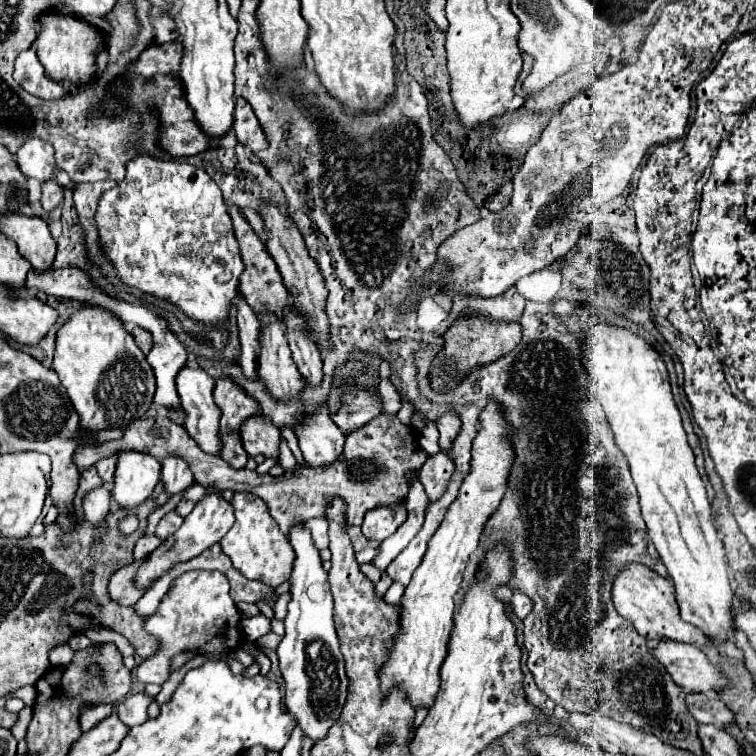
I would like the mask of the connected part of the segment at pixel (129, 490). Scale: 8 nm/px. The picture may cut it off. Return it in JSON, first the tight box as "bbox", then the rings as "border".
{"bbox":[111,451,161,509],"border":[[[119,451],[115,457],[117,471],[111,495],[119,507],[131,509],[153,493],[161,475],[161,463],[149,453],[139,451]]]}

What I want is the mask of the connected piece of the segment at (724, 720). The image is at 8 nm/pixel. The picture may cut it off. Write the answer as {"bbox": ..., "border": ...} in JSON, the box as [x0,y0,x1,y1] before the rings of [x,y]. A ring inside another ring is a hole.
{"bbox":[687,693,735,727],"border":[[[705,693],[687,695],[687,707],[697,719],[697,723],[711,723],[719,727],[735,723],[735,717],[727,709],[727,705],[719,699],[709,699]]]}

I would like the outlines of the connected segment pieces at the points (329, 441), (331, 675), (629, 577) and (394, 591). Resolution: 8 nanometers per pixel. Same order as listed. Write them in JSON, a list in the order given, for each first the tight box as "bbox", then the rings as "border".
[{"bbox":[295,407,345,467],"border":[[[327,407],[303,415],[301,421],[295,423],[295,433],[299,437],[299,449],[311,467],[329,465],[337,461],[343,451],[345,433],[331,421]]]},{"bbox":[277,523,349,741],"border":[[[305,523],[293,525],[287,533],[287,541],[295,551],[295,565],[289,577],[291,601],[285,617],[285,637],[277,647],[277,657],[285,679],[285,705],[297,719],[297,725],[317,741],[323,739],[329,727],[337,721],[345,705],[349,681],[333,625],[333,595],[327,585],[327,573],[321,565],[319,549],[313,545],[311,531]]]},{"bbox":[613,563,711,647],"border":[[[641,563],[627,565],[627,569],[623,569],[623,573],[615,577],[613,603],[615,609],[635,625],[637,633],[649,641],[677,641],[677,643],[691,643],[697,647],[711,643],[711,639],[701,629],[681,619],[673,583],[669,579],[659,577],[653,569]]]},{"bbox":[385,583,405,605],"border":[[[393,583],[393,585],[389,587],[389,591],[385,593],[385,601],[397,605],[397,603],[401,601],[401,597],[403,597],[403,591],[405,591],[405,585],[401,585],[401,583]]]}]

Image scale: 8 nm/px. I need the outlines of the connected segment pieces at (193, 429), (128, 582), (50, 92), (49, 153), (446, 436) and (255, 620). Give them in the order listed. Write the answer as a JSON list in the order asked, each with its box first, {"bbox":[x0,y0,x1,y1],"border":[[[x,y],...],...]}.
[{"bbox":[177,365,221,455],"border":[[[185,365],[181,371],[179,371],[179,377],[177,377],[177,393],[179,393],[179,399],[183,403],[183,409],[187,411],[187,419],[185,419],[185,431],[189,433],[191,439],[195,439],[199,443],[199,447],[207,453],[213,453],[213,455],[219,455],[219,449],[221,449],[221,441],[219,441],[219,407],[215,405],[213,401],[213,385],[215,385],[215,379],[201,367],[189,367]]]},{"bbox":[109,557,147,605],"border":[[[147,557],[135,561],[129,567],[121,567],[119,571],[113,573],[113,577],[109,581],[109,595],[119,605],[135,605],[143,597],[143,593],[139,593],[139,589],[135,589],[135,569],[139,569],[139,565],[143,565],[143,561],[147,561]]]},{"bbox":[13,49,67,101],"border":[[[27,49],[23,53],[19,53],[17,61],[15,61],[15,71],[13,71],[13,79],[31,95],[41,97],[45,101],[57,101],[63,99],[67,93],[63,89],[63,85],[51,81],[45,75],[43,65],[37,59],[35,49]]]},{"bbox":[15,137,55,181],"border":[[[39,137],[27,139],[21,145],[19,153],[15,153],[15,159],[25,177],[35,177],[39,181],[47,181],[55,173],[53,147]]]},{"bbox":[437,413,461,453],"border":[[[443,413],[441,417],[437,417],[437,427],[439,427],[439,447],[443,453],[447,453],[461,429],[461,421],[457,413]]]},{"bbox":[241,615,271,642],"border":[[[255,615],[241,621],[241,629],[247,641],[256,642],[262,636],[271,632],[271,621],[265,615]]]}]

